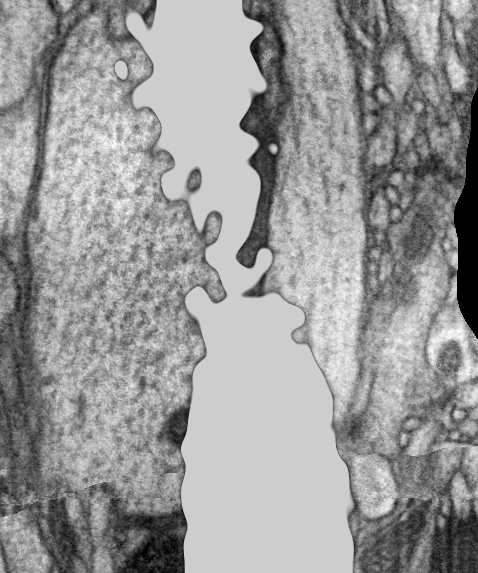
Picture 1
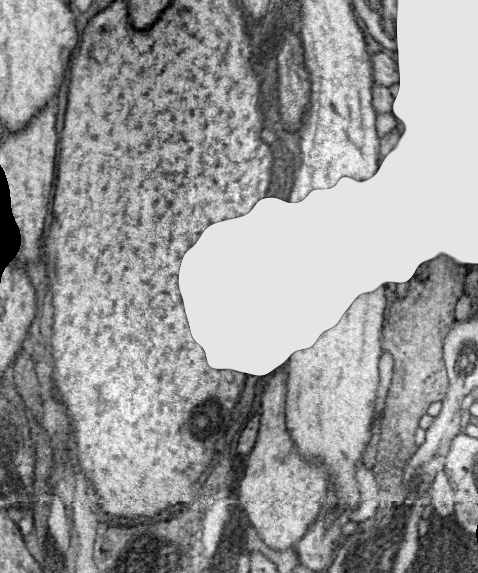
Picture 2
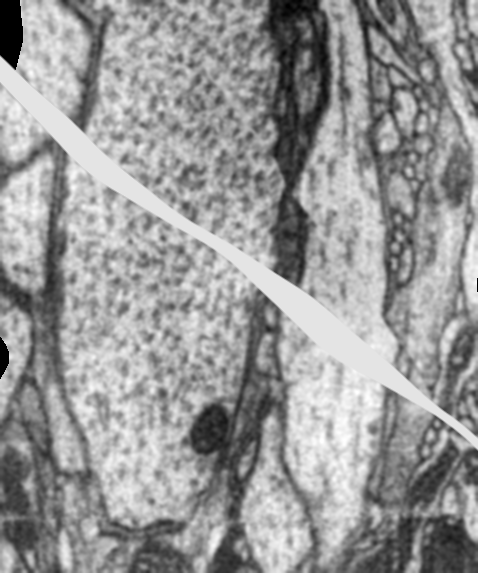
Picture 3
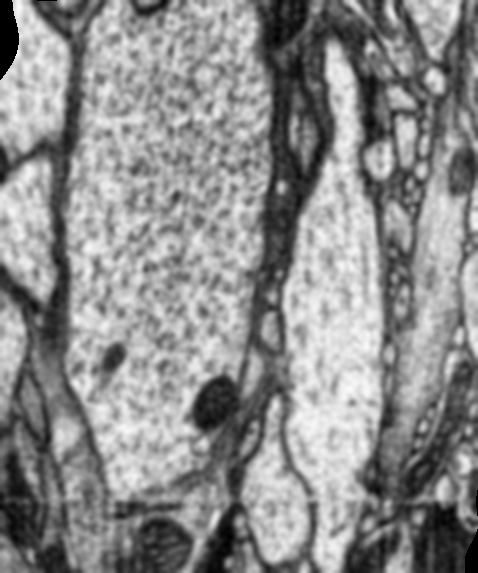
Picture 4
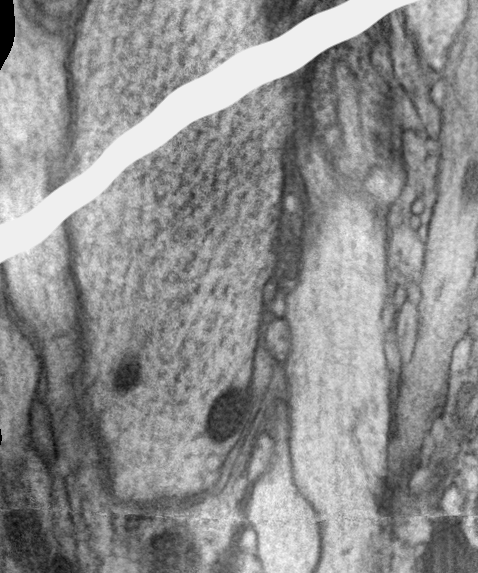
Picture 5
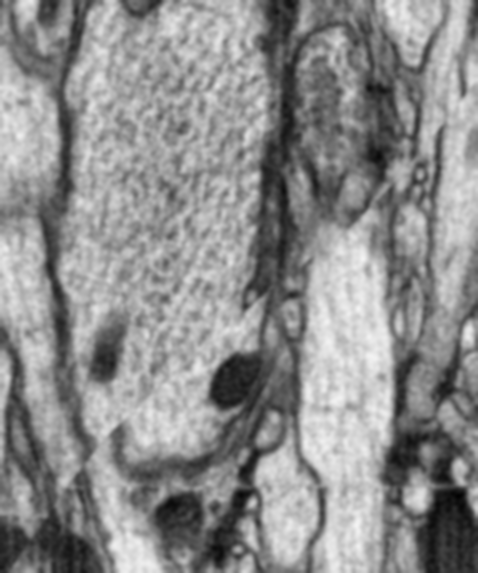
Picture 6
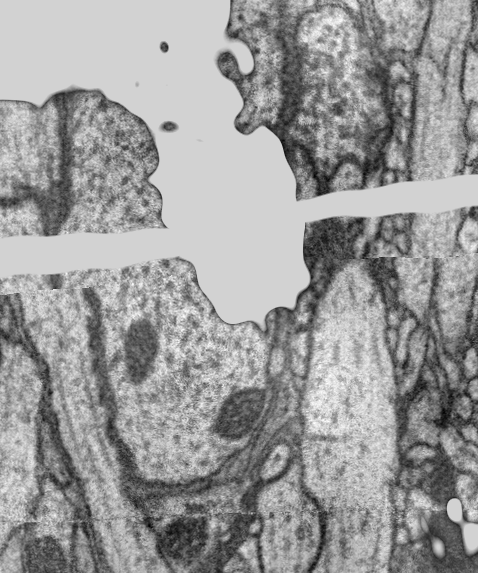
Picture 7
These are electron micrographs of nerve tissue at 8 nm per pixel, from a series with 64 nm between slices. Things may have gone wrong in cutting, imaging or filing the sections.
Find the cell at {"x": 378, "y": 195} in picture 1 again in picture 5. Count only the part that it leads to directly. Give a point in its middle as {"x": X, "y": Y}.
{"x": 407, "y": 251}

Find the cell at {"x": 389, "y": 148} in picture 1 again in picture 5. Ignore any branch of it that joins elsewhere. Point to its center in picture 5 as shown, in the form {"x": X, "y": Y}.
{"x": 384, "y": 185}

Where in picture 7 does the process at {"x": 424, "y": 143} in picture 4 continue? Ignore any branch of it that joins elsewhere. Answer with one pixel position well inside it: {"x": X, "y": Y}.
{"x": 394, "y": 153}

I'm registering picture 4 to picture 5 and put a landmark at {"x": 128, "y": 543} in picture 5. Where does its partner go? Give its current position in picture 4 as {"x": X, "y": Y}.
{"x": 121, "y": 531}

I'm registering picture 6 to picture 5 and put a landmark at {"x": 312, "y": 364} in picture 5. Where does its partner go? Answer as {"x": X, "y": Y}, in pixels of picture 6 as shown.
{"x": 322, "y": 343}

